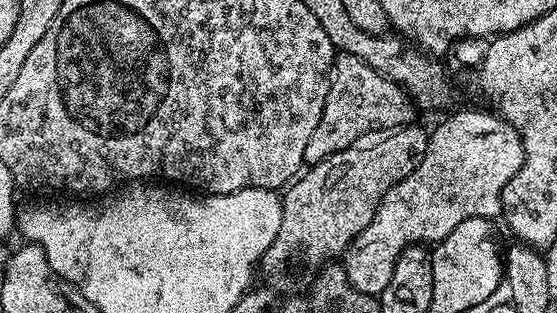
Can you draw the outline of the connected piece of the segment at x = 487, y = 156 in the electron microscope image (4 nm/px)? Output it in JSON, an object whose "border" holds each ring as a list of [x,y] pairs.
{"border":[[[457,110],[454,114],[446,113],[446,118],[431,130],[427,152],[423,160],[419,160],[415,172],[411,172],[403,180],[399,180],[399,184],[389,189],[367,228],[363,228],[359,236],[355,236],[343,255],[343,265],[347,280],[351,280],[351,284],[359,288],[359,292],[380,296],[391,280],[391,272],[395,272],[395,260],[399,260],[399,256],[408,246],[439,243],[450,236],[463,220],[472,217],[493,220],[500,215],[501,193],[503,188],[507,188],[507,180],[511,180],[511,176],[515,176],[515,172],[519,172],[524,164],[525,149],[514,126],[507,124],[507,120],[503,120],[500,114],[485,110]]]}

